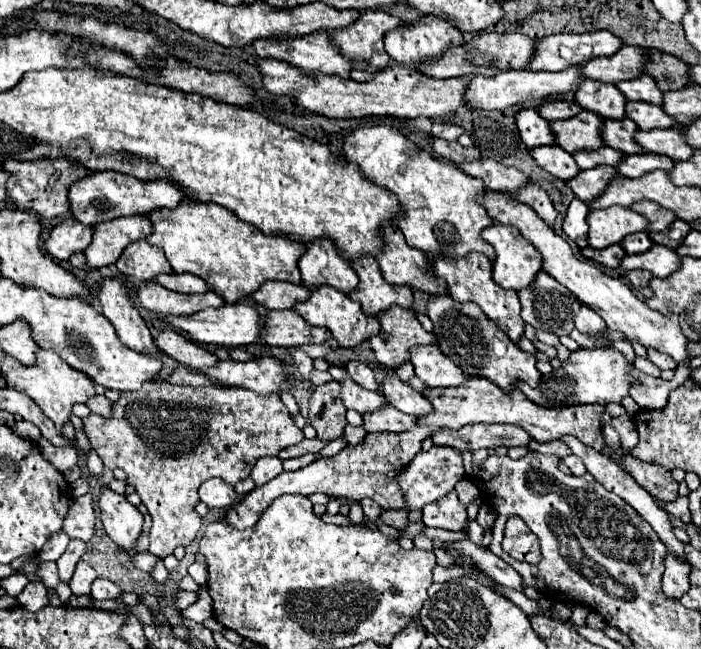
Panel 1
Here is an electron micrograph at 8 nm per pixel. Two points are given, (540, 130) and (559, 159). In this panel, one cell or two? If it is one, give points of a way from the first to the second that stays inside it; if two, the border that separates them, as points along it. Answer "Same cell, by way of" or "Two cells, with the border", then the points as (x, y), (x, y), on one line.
Two cells, with the border (531, 150), (535, 149), (536, 147), (556, 145)

